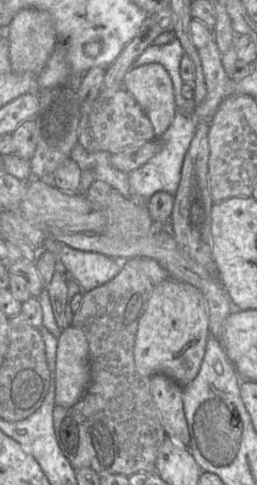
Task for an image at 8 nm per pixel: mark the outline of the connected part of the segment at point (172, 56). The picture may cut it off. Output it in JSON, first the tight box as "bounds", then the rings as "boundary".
{"bounds":[131,38,186,110],"boundary":[[[174,38],[167,44],[150,45],[133,62],[131,68],[149,63],[159,63],[168,71],[173,84],[176,110],[186,105],[181,94],[184,84],[180,75],[180,61],[185,52],[178,39]]]}

